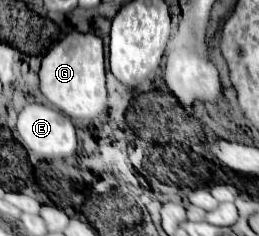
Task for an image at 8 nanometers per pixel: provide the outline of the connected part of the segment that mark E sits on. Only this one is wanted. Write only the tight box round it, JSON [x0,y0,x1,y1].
[17,104,77,158]

